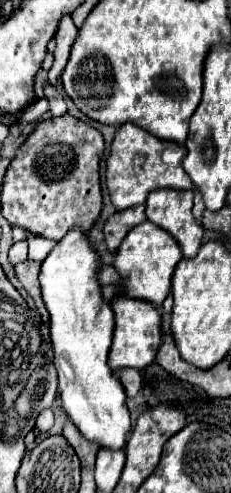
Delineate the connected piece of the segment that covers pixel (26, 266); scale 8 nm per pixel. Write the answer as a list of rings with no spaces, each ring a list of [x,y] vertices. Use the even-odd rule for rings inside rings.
[[[25,260],[17,266],[17,276],[19,276],[19,282],[23,284],[23,288],[29,292],[29,296],[35,300],[35,306],[37,306],[39,314],[43,316],[43,322],[49,322],[47,308],[43,306],[43,298],[41,298],[41,290],[39,290],[39,270],[41,270],[39,262]]]

